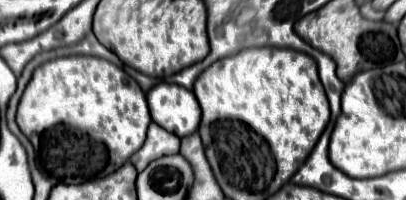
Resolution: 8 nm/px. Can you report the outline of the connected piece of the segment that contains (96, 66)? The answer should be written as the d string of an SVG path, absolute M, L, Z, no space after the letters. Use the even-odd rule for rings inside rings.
M65 56L41 64L19 102L17 124L37 152L37 166L57 184L79 184L99 176L109 176L135 154L151 124L147 96L141 86L119 66L95 56Z

